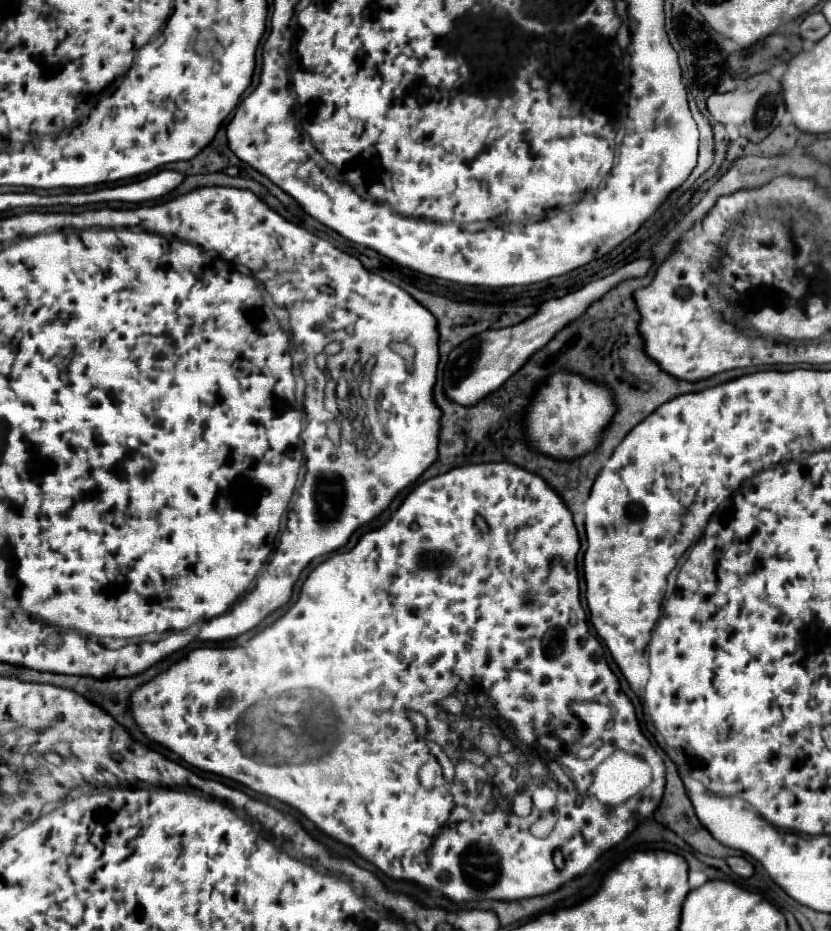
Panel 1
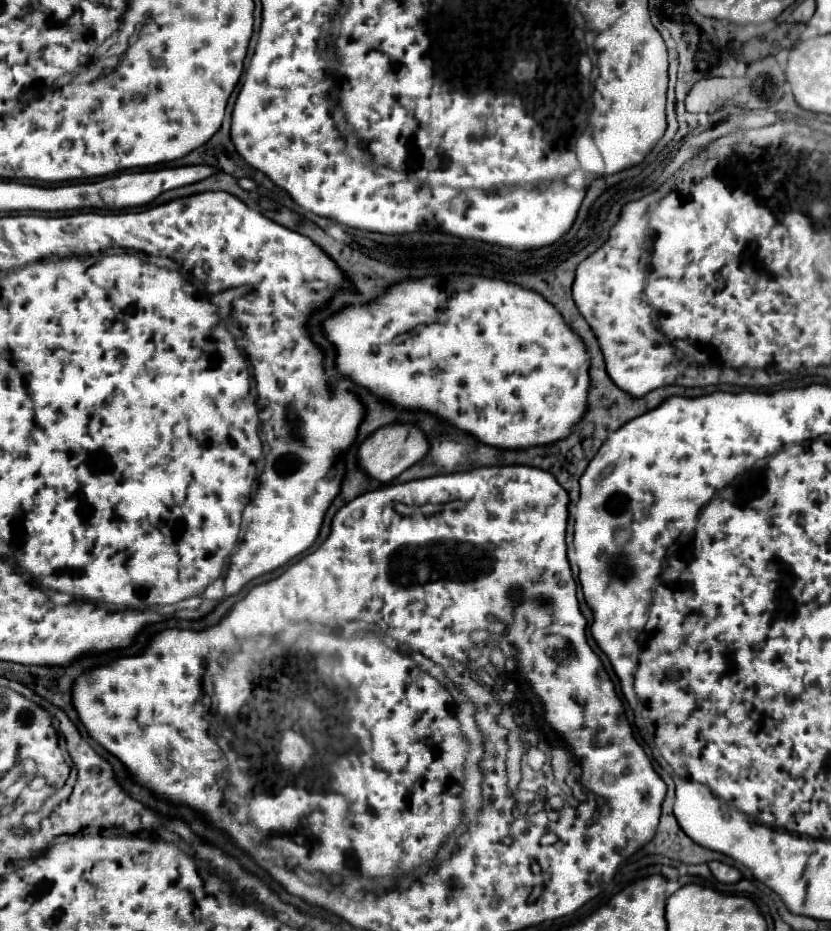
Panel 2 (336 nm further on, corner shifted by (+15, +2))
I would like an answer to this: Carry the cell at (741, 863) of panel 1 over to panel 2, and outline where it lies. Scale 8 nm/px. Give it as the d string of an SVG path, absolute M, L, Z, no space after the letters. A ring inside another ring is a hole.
M710 861L708 863L712 875L720 881L720 883L738 883L742 879L740 871L736 867L730 867L726 863L720 863L720 861Z

